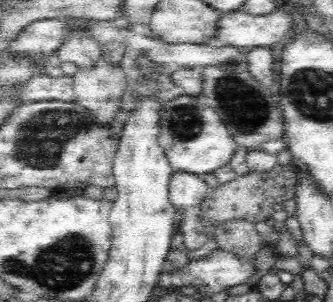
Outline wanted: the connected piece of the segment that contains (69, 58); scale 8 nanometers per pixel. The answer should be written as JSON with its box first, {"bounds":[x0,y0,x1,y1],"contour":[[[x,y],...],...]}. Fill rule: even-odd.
{"bounds":[57,16,102,72],"contour":[[[72,16],[61,18],[61,21],[65,21],[65,25],[69,27],[69,32],[63,44],[59,46],[57,55],[61,62],[71,62],[77,66],[79,72],[83,72],[99,62],[102,46],[80,26],[80,20],[81,18]]]}

